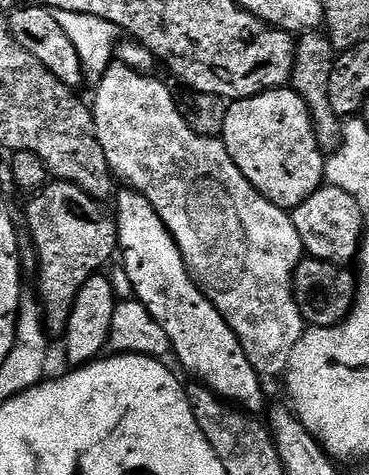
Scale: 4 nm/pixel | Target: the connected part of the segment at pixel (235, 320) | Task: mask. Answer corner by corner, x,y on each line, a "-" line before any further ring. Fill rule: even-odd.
112,63
113,66
104,71
103,77
94,85
95,104
90,105
91,116
95,119
95,133
97,142
107,159
108,169
116,177
124,180
126,187
132,192
140,192
144,198
153,206
153,210
161,218
161,222
169,230
169,234
174,238
175,244
181,250
181,258
187,267
187,273
191,275
195,285
203,292
207,300
218,310
227,325
233,330
233,334
241,342
244,354
249,358
249,362
256,366
267,364
270,360
275,360
279,355
290,353
291,347
303,337
305,331
305,321
303,315
299,313
299,307
295,302
295,293
291,290
291,277
295,275
297,266
305,258
301,234
293,226
290,215
284,209
278,208
271,200
267,200
256,190
245,178
243,168
237,163
236,157
227,153
227,148
222,144
222,139
201,137
193,132
186,124
185,118
180,112
180,105
171,97
171,92
159,80
150,80
150,75
136,72
134,68
129,68
125,64

